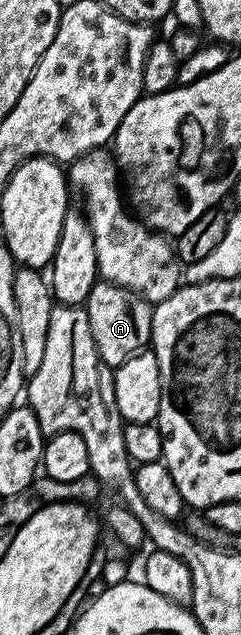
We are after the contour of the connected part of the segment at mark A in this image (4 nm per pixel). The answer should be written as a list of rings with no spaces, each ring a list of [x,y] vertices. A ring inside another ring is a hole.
[[[98,280],[91,288],[83,308],[89,317],[95,348],[109,367],[121,366],[131,355],[140,354],[150,345],[153,336],[153,306],[135,292],[116,286],[113,282]]]

